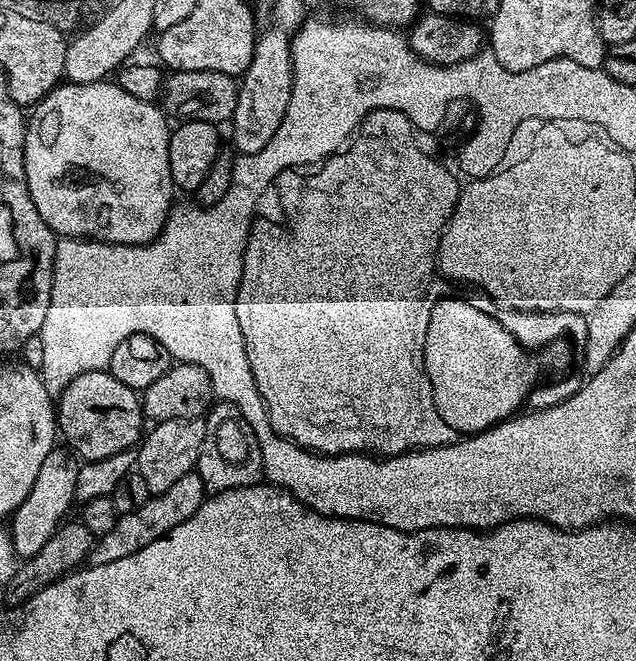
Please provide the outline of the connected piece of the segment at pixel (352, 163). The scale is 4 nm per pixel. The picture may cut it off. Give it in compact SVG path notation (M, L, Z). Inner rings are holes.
M389 108L369 112L351 143L329 156L315 170L307 174L300 170L284 170L279 173L280 204L284 204L284 212L288 212L288 224L252 222L260 236L252 234L252 243L249 245L248 256L244 259L242 278L236 291L236 313L238 326L242 329L242 342L246 346L246 358L250 358L250 370L254 370L254 382L258 382L258 390L262 394L264 405L268 407L273 430L285 440L293 440L298 447L306 448L313 454L345 456L347 452L358 452L383 458L400 456L403 452L414 452L422 448L454 444L462 438L462 430L456 428L456 422L450 420L450 414L434 416L430 400L430 396L434 394L430 392L430 388L434 388L434 384L432 378L426 376L428 368L422 366L422 340L428 322L428 302L424 298L424 286L432 266L433 247L430 244L436 244L436 235L442 234L448 219L452 217L452 208L458 202L462 184L457 181L455 171L446 177L434 174L433 161L425 159L416 151L417 138L417 129L406 118L406 114Z

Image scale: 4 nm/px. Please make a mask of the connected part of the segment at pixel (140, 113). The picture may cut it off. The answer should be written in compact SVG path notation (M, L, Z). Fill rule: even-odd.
M102 79L93 84L71 82L57 84L39 104L31 109L24 134L26 182L30 190L30 198L34 198L34 206L38 206L38 214L42 214L46 226L50 226L60 238L101 240L107 244L148 244L164 229L164 224L168 221L168 213L174 207L174 201L172 201L174 185L170 174L170 150L168 149L169 135L170 120L163 107L157 106L155 103L138 102L138 98L126 94L126 90L122 90L115 82Z

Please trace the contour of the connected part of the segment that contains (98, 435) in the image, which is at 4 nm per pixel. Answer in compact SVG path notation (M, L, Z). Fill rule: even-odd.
M101 370L78 374L78 378L60 393L56 423L59 435L72 443L68 443L71 451L81 461L86 461L110 458L110 454L118 454L127 448L135 449L145 431L146 417L137 389L126 386L126 382L118 382L111 372Z

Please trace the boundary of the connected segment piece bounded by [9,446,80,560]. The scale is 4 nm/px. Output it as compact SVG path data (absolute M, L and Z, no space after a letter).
M57 446L52 448L50 454L46 454L46 459L38 470L38 477L34 480L30 494L23 500L22 506L16 508L11 517L9 530L14 552L21 559L28 559L42 550L42 546L49 541L65 519L64 514L71 504L75 503L80 462L69 449L62 448L62 446Z

